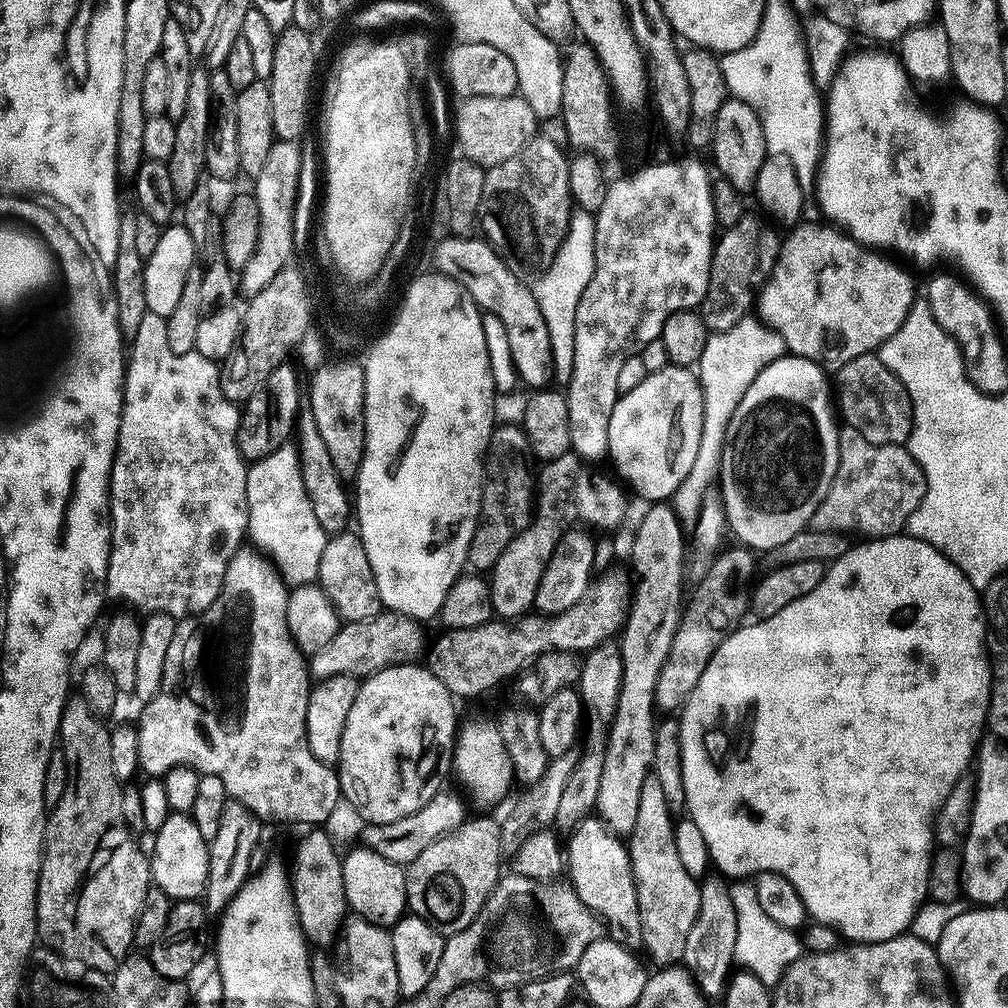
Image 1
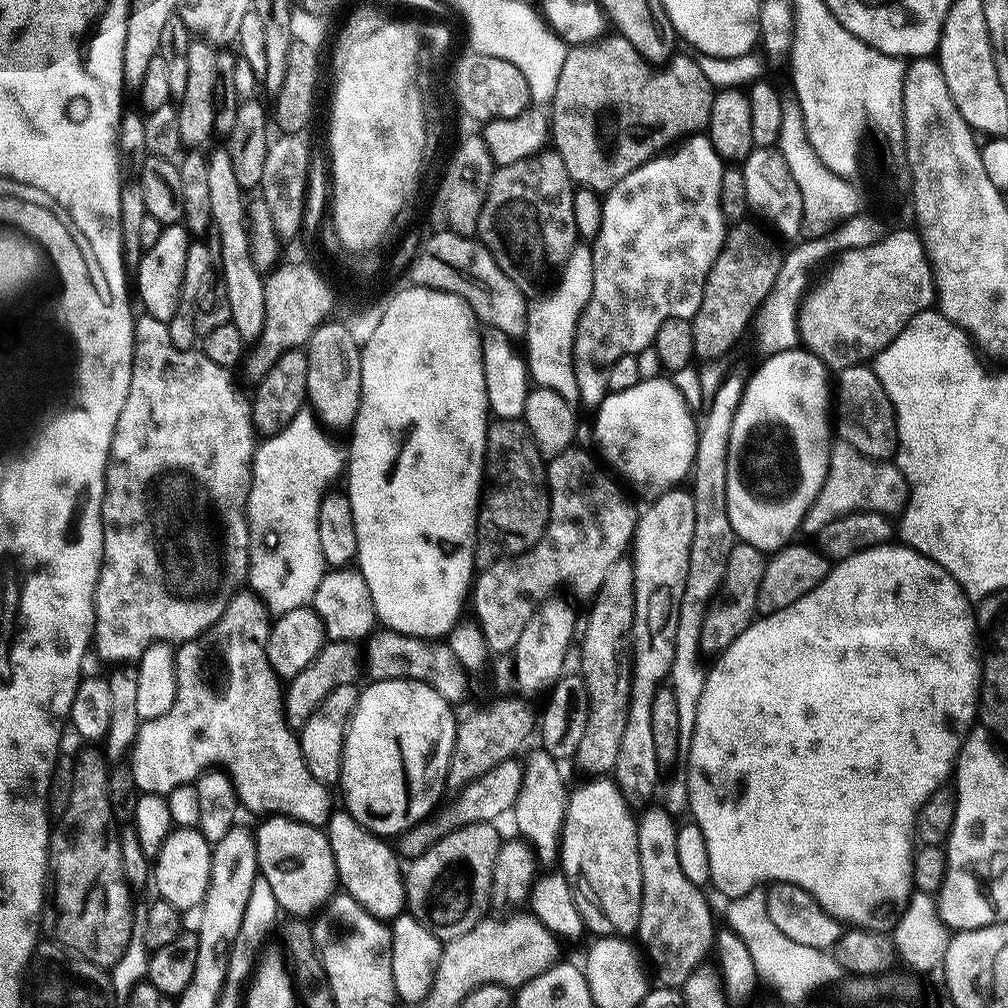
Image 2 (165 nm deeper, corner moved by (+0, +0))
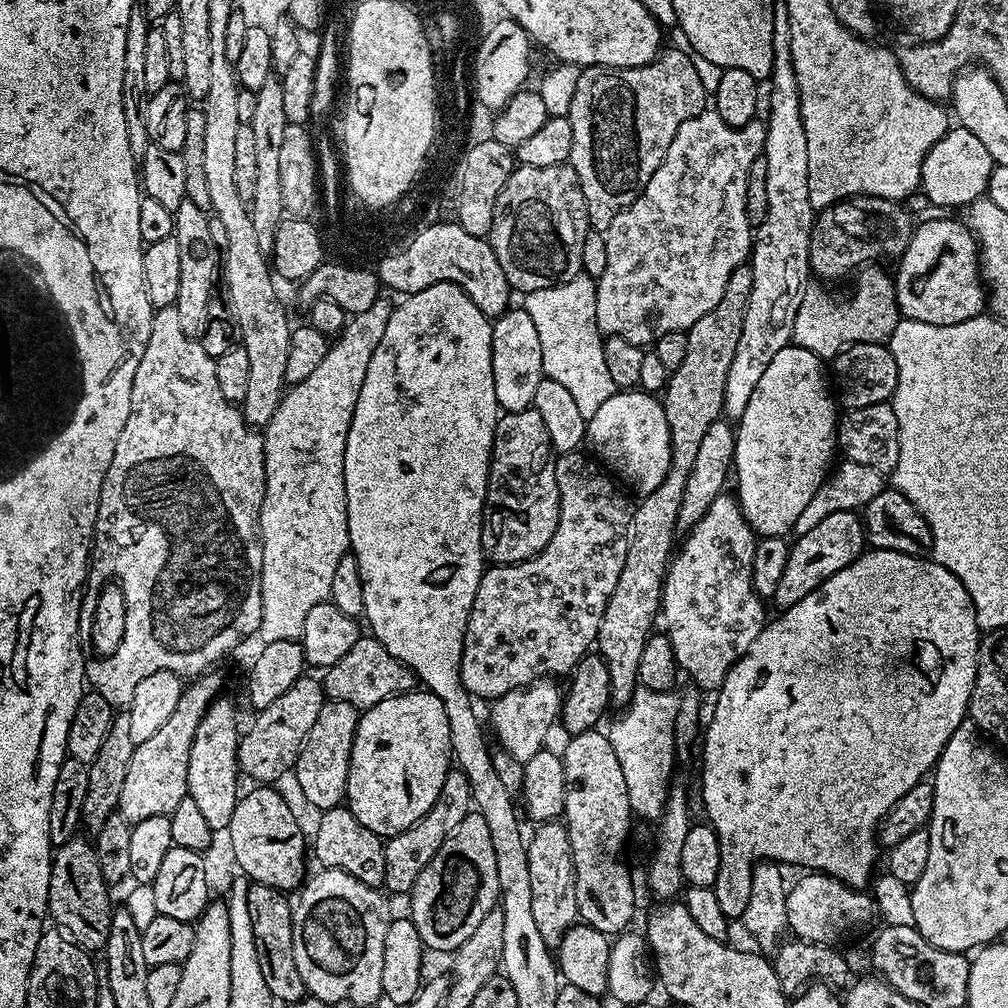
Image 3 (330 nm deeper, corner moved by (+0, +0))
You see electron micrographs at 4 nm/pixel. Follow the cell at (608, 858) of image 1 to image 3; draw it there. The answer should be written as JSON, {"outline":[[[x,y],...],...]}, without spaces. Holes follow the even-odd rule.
{"outline":[[[603,731],[571,737],[562,751],[566,774],[566,802],[562,823],[568,830],[576,875],[578,916],[583,923],[605,934],[619,934],[629,927],[636,912],[636,888],[624,861],[624,843],[634,813],[626,794],[626,777],[618,766],[618,754]]]}

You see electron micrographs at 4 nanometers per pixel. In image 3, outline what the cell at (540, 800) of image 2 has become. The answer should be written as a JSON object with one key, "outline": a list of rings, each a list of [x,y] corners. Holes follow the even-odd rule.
{"outline":[[[540,822],[527,837],[528,861],[530,862],[530,895],[534,923],[542,933],[542,942],[553,950],[560,947],[566,930],[578,920],[576,875],[570,850],[568,830],[560,822]]]}

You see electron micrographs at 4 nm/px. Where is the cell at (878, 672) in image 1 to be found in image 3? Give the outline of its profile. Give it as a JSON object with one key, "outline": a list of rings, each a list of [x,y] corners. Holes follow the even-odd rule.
{"outline":[[[881,548],[861,551],[851,564],[806,594],[802,602],[794,602],[794,606],[783,609],[777,620],[769,619],[762,634],[758,634],[750,650],[734,662],[715,693],[716,705],[702,732],[704,761],[700,764],[700,796],[704,799],[707,823],[716,831],[724,856],[718,866],[715,889],[718,902],[728,902],[728,916],[739,914],[743,917],[750,898],[752,865],[764,861],[781,866],[797,864],[802,868],[800,870],[824,873],[853,889],[867,889],[874,876],[872,867],[876,864],[880,821],[906,790],[921,783],[927,777],[924,775],[935,769],[950,734],[954,734],[956,727],[969,715],[968,703],[972,700],[972,687],[976,681],[974,665],[982,639],[982,629],[976,625],[976,607],[958,577],[950,574],[946,566],[924,558],[920,554]]]}

